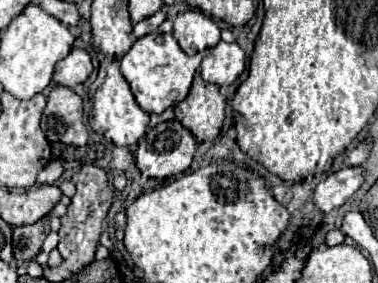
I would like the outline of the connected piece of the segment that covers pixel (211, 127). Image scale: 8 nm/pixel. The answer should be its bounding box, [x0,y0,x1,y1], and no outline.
[174,72,226,142]

